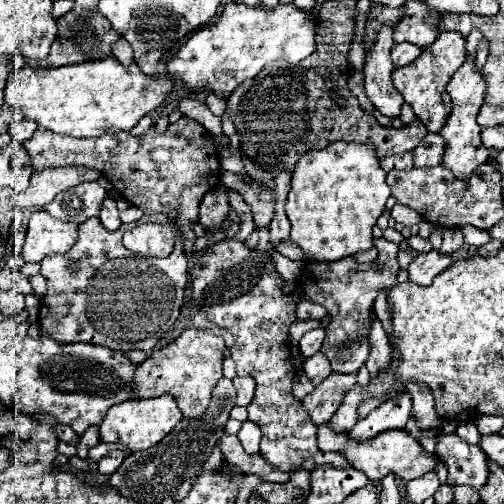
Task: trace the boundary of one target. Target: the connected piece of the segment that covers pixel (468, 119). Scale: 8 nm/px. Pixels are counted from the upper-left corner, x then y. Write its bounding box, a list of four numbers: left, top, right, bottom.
[440,57,488,179]

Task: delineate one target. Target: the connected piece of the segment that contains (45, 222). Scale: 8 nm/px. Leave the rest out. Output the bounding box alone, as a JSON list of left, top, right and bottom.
[22,211,76,263]

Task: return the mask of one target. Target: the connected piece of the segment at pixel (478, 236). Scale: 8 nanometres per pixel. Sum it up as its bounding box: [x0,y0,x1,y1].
[462,229,492,247]

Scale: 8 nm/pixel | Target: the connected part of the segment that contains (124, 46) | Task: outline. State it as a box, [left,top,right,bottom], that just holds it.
[112,39,134,67]

